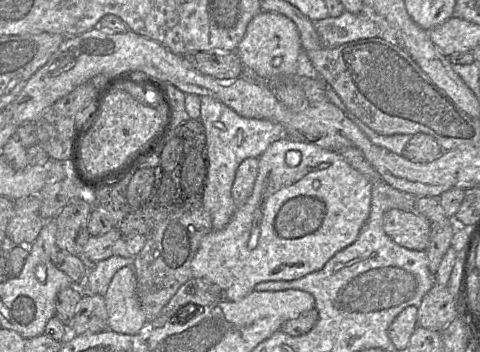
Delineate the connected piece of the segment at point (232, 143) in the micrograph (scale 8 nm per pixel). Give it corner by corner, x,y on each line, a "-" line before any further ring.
200,96
199,119
206,131
209,160
202,204
211,215
213,229
221,230
229,223
237,209
231,188
238,166
247,158
259,158
270,144
284,136
284,128
270,120
243,117
210,96

